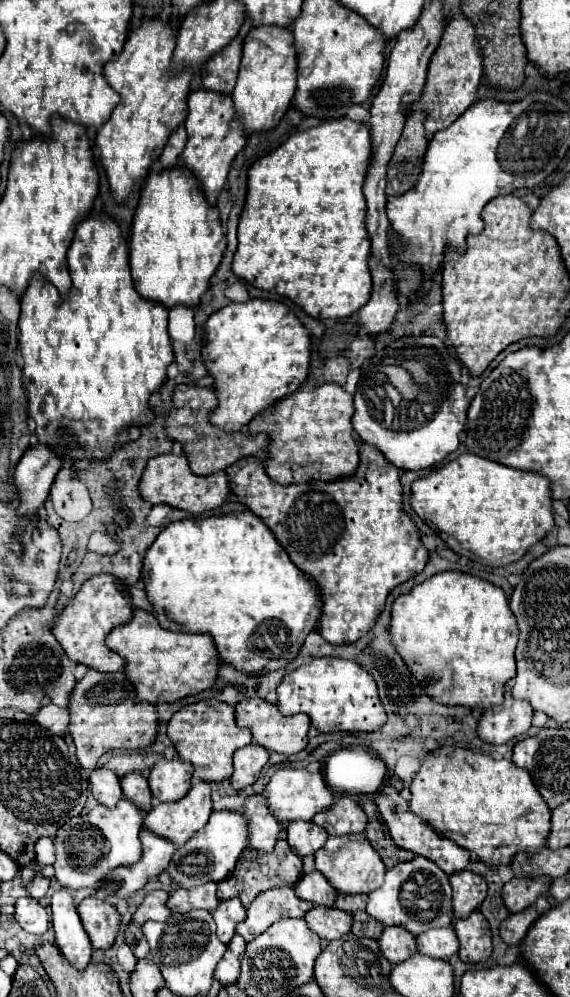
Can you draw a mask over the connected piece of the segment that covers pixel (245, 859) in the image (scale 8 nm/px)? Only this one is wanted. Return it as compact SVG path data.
M278 840L274 852L270 852L270 854L246 850L240 856L240 860L238 860L232 876L228 876L226 880L218 882L218 898L220 900L228 900L228 898L238 896L242 900L242 904L248 906L258 894L262 894L262 892L266 892L270 888L276 888L276 886L294 886L300 880L300 876L302 876L302 858L296 856L290 850L290 846L288 846L286 840Z

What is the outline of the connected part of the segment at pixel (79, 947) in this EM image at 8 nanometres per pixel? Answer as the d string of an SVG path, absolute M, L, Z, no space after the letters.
M56 890L52 896L52 924L56 932L56 946L66 956L66 960L82 970L90 964L90 938L82 928L82 922L76 912L76 904L66 890Z

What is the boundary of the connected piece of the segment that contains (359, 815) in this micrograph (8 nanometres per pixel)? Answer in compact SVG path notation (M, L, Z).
M342 796L328 810L318 812L312 822L322 826L330 836L342 836L364 832L368 818L356 800L352 800L350 796Z

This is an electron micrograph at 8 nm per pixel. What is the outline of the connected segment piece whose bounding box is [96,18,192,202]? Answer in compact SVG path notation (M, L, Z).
M144 18L142 26L136 28L128 36L120 56L116 60L110 60L110 62L104 64L104 78L120 94L120 102L114 108L108 122L98 130L96 148L100 150L100 162L106 170L112 196L118 202L124 202L130 196L134 184L138 180L144 180L150 174L150 168L158 160L162 148L166 146L166 140L186 120L186 112L188 112L186 100L188 100L188 94L190 94L192 76L190 76L190 72L182 72L182 74L172 74L170 72L174 44L176 44L176 34L174 34L170 24L162 24L156 18Z

